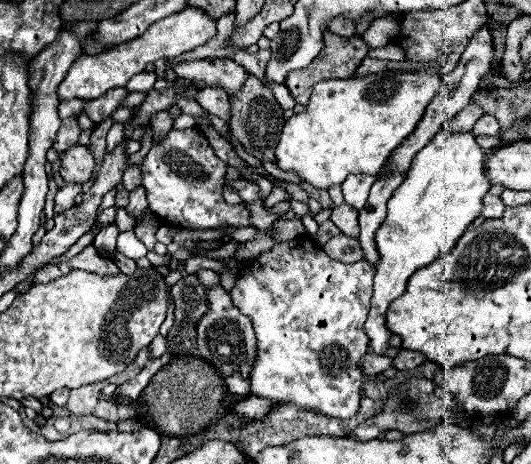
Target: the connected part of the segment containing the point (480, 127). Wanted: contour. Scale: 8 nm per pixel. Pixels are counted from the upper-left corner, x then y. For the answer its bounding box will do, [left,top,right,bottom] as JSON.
[474,114,500,136]

